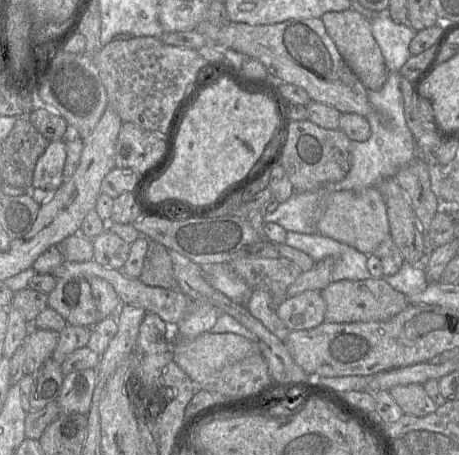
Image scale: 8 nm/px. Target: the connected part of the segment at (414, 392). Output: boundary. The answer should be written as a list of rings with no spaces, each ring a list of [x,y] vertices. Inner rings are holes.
[[[422,384],[397,385],[388,392],[404,414],[424,417],[438,409]]]

